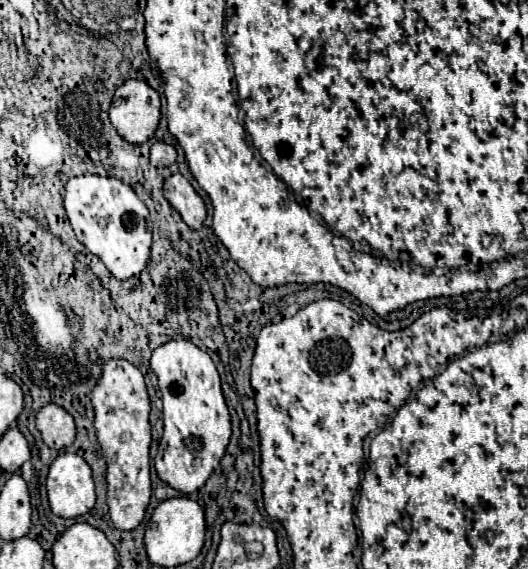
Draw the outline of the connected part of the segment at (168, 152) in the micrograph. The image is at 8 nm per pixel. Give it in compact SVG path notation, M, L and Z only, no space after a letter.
M154 143L150 149L150 163L154 167L170 167L176 161L176 149L168 143Z

